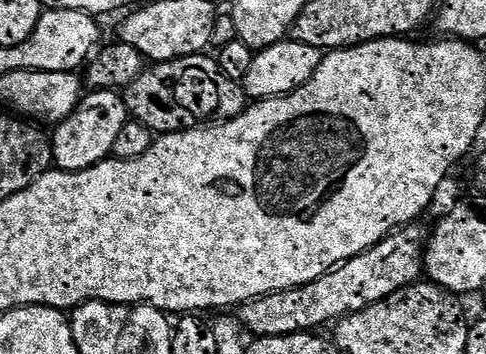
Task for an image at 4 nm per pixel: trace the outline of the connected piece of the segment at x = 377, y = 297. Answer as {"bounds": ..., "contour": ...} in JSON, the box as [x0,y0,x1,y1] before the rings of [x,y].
{"bounds":[239,224,429,338],"contour":[[[409,224],[381,240],[376,246],[369,250],[363,250],[358,256],[354,256],[349,262],[341,262],[335,270],[329,274],[322,275],[305,286],[299,286],[293,290],[283,290],[277,294],[267,294],[261,298],[255,298],[239,307],[240,322],[256,338],[273,338],[283,334],[298,334],[301,332],[312,332],[316,326],[335,324],[347,314],[362,312],[370,304],[378,304],[389,298],[394,292],[412,285],[413,282],[421,281],[424,269],[424,248],[427,243],[429,231],[423,230],[420,224]]]}

